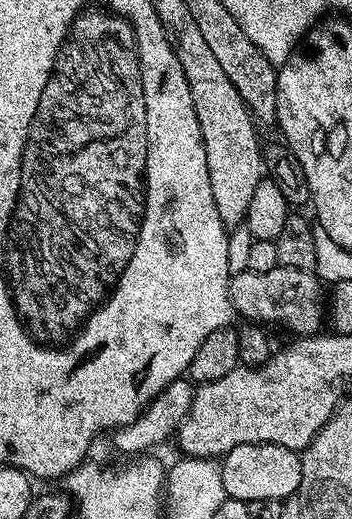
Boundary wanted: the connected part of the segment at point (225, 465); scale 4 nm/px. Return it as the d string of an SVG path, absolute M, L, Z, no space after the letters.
M242 445L233 447L222 458L223 486L228 498L233 501L260 501L261 499L277 499L283 501L298 494L301 483L300 454L294 449L286 449L280 445Z

